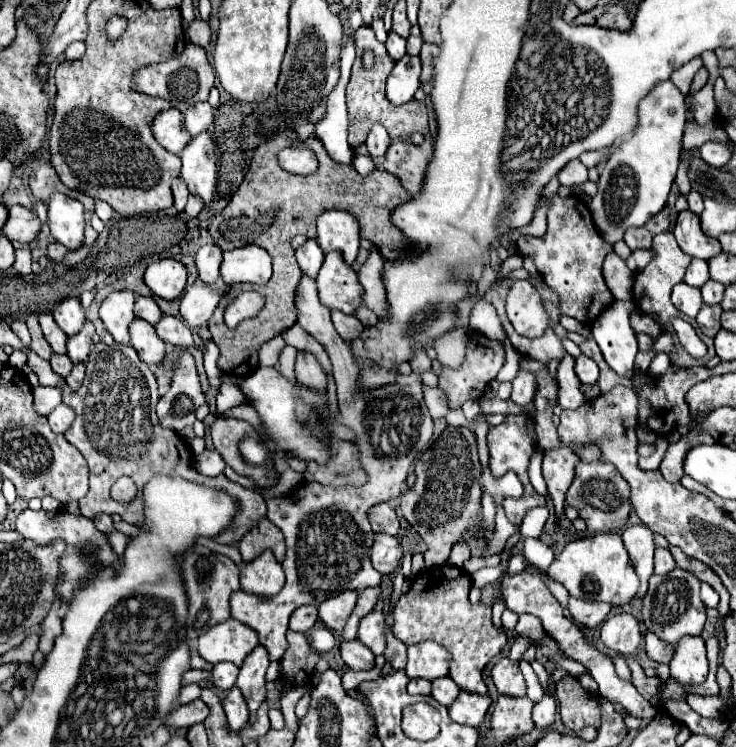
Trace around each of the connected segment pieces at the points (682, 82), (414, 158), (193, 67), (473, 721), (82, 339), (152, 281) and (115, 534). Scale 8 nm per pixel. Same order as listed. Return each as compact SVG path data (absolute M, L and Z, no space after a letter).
M697 57L697 59L691 59L687 65L679 67L677 71L673 71L671 81L681 89L681 93L683 93L683 95L687 95L687 93L689 93L691 79L693 79L693 75L695 75L701 67L703 67L703 61L701 61L701 57Z
M395 141L389 145L385 153L385 171L399 177L403 189L411 195L417 195L423 185L423 175L427 169L429 157L421 153L421 149L409 141Z
M187 45L185 51L179 57L173 57L169 61L145 65L145 67L137 69L135 75L133 75L133 89L137 93L145 93L149 97L169 99L175 109L185 113L193 103L207 101L209 91L213 87L213 81L215 81L215 73L213 73L213 67L207 61L205 49L199 47L199 45Z
M461 691L459 697L453 701L453 705L449 707L449 717L459 725L469 725L477 729L483 723L489 707L491 707L489 695L475 695Z
M87 321L83 325L83 329L75 335L67 339L67 357L77 365L77 363L85 363L91 351L91 337L95 335L95 327L91 321Z
M161 259L147 267L143 281L157 297L173 301L185 289L187 269L183 263L175 259Z
M111 531L111 533L105 533L107 539L109 539L109 545L113 547L113 551L117 555L121 555L125 551L125 545L127 545L127 535L119 533L119 531Z

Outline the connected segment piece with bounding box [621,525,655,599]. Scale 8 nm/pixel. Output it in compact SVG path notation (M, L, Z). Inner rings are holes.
M629 525L623 529L623 543L629 551L631 565L635 567L641 587L637 593L637 599L643 599L647 591L649 577L653 575L653 551L655 551L655 541L653 541L653 531L647 529L647 525Z

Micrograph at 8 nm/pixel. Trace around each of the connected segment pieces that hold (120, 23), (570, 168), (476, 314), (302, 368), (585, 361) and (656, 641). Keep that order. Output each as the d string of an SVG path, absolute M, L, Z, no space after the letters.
M113 17L113 19L109 21L109 25L107 25L107 35L109 35L111 39L117 39L117 37L125 31L125 27L127 27L127 21L125 21L123 17Z
M573 159L559 171L557 177L559 177L561 185L571 185L571 187L581 185L587 181L587 167L579 159Z
M481 299L473 311L471 311L471 317L469 317L469 325L473 331L477 333L483 333L485 337L491 337L499 343L505 341L505 331L501 327L501 321L497 317L497 311L491 303L487 303L485 299Z
M299 351L297 353L297 361L295 361L295 377L299 383L313 387L313 389L325 389L327 387L327 377L325 371L321 369L319 361L307 353L307 351Z
M581 355L575 361L575 373L581 379L581 383L593 385L597 381L597 377L599 377L599 367L597 367L597 363L593 359L589 359L587 355Z
M655 633L645 635L645 651L647 651L647 657L655 663L669 663L673 657L673 647L661 641Z

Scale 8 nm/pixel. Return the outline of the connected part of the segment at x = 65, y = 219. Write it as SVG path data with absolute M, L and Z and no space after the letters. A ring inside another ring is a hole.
M55 193L49 201L49 229L55 241L65 245L67 249L75 251L85 241L85 219L83 219L83 205L71 197Z

